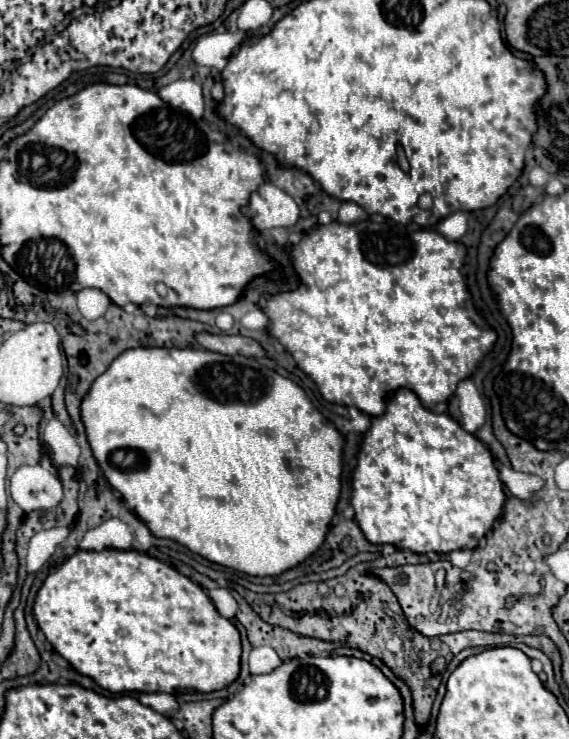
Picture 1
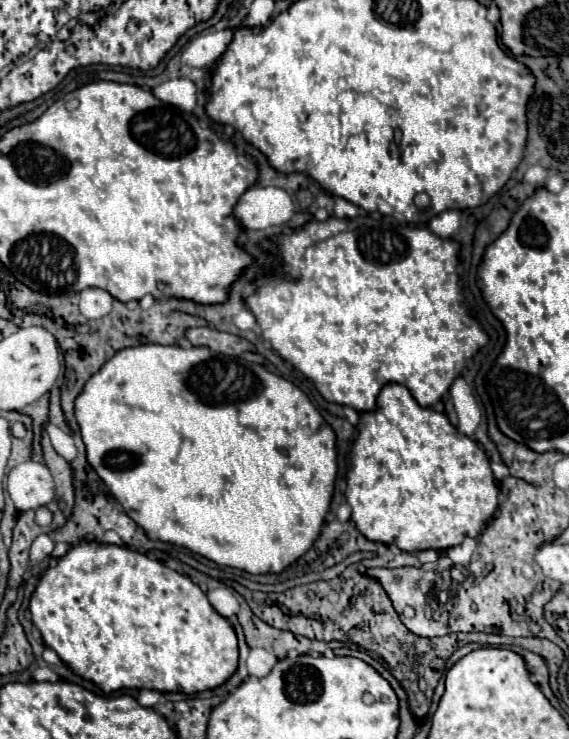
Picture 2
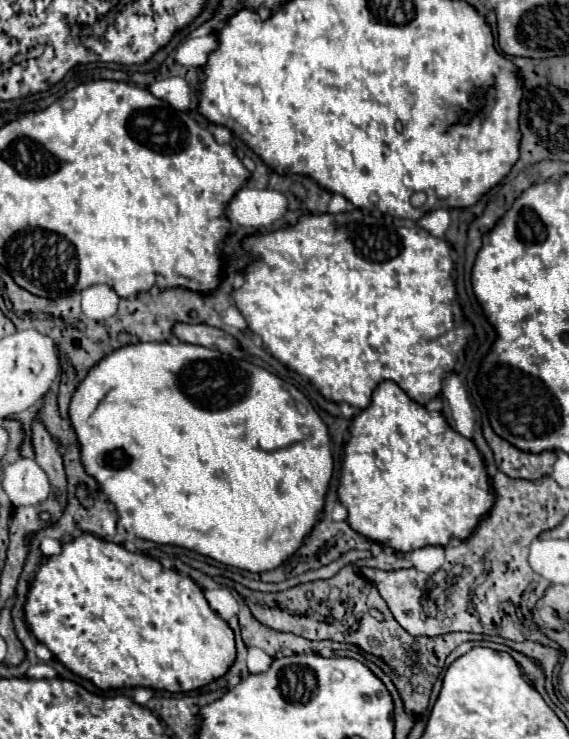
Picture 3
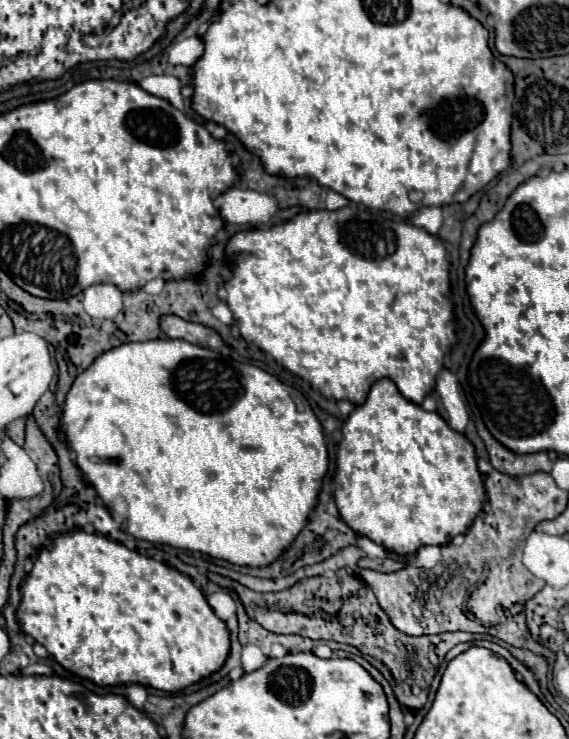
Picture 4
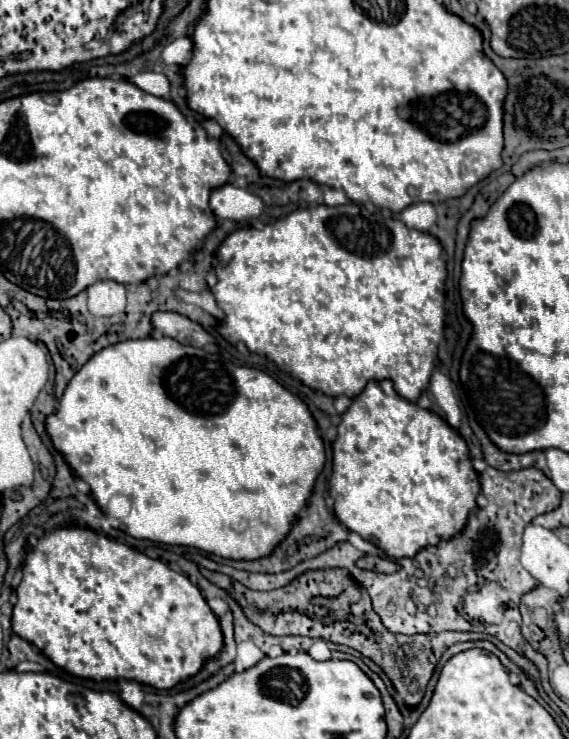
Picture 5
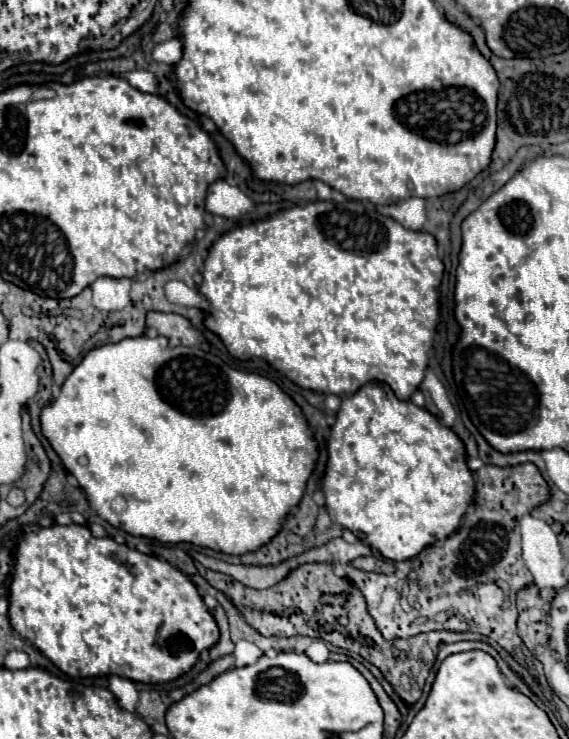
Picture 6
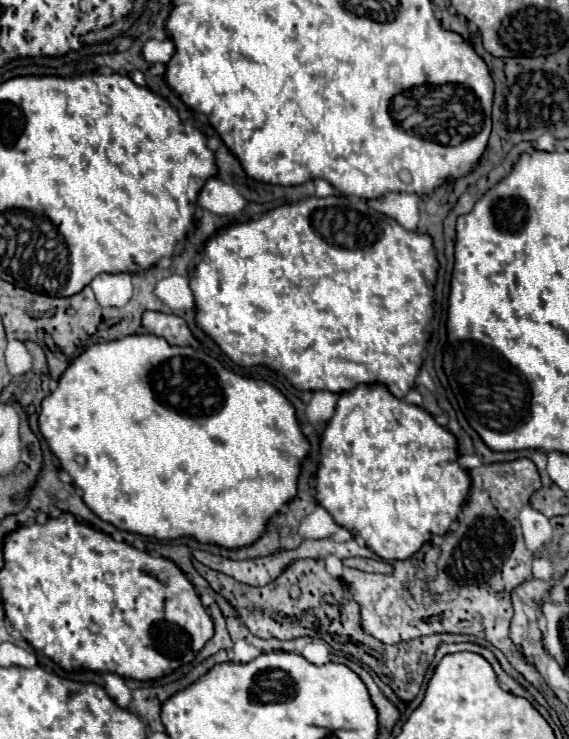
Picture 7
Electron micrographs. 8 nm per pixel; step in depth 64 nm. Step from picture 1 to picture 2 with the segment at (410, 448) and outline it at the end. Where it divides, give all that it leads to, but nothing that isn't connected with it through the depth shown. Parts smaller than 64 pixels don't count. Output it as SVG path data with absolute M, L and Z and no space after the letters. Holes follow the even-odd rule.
M384 384L384 388L378 394L376 400L376 410L370 412L362 412L360 414L360 422L358 422L358 436L352 444L350 450L350 468L346 472L346 502L352 508L352 524L356 526L358 532L362 532L368 540L372 542L382 542L386 546L398 546L404 552L420 552L420 550L448 550L452 546L462 544L464 538L478 538L478 534L486 528L486 522L494 516L496 508L498 508L498 484L494 480L494 474L490 470L490 462L484 454L484 450L478 446L476 440L468 438L468 436L460 436L460 432L456 432L456 428L450 424L450 420L446 418L446 414L434 412L430 408L422 408L412 394L408 392L408 388L400 386L400 384Z

